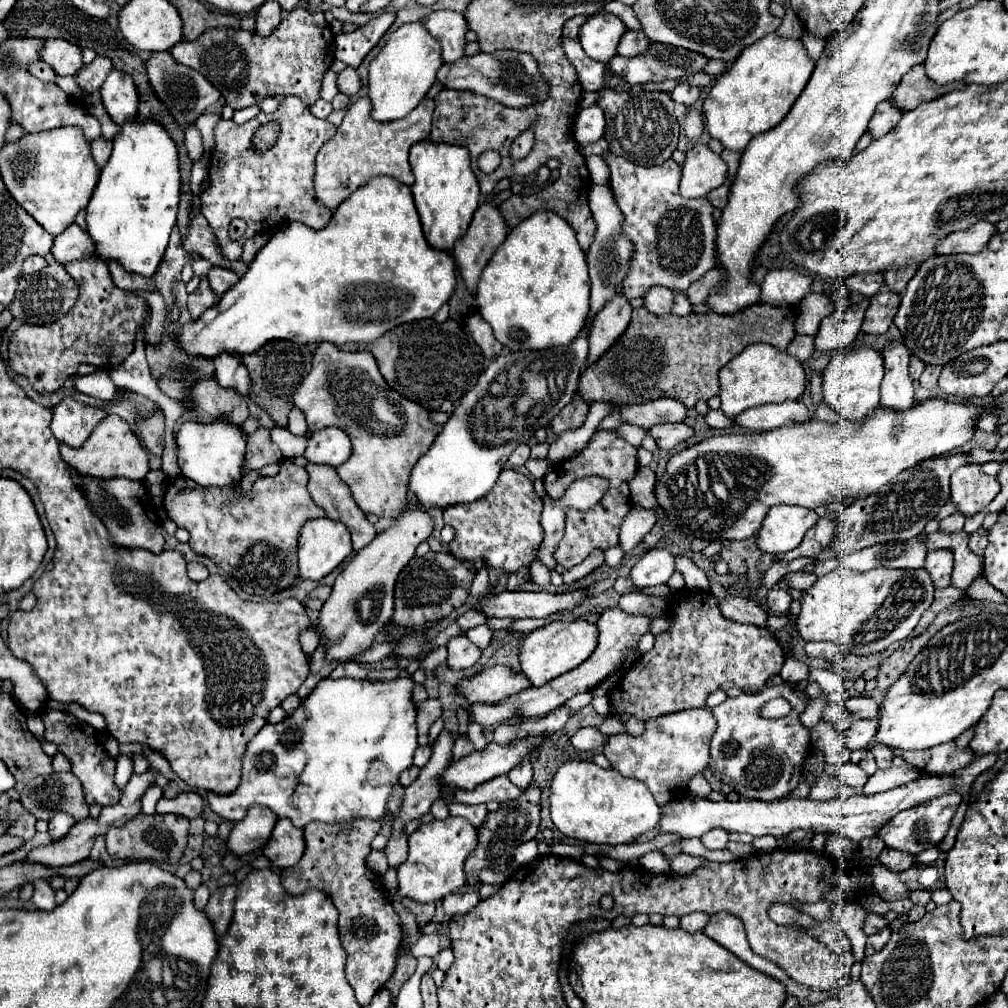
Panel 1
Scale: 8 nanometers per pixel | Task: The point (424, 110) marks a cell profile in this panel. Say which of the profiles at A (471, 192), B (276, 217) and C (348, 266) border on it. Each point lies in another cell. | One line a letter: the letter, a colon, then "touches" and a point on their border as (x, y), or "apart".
A: touches (409, 162)
B: touches (314, 174)
C: touches (370, 179)

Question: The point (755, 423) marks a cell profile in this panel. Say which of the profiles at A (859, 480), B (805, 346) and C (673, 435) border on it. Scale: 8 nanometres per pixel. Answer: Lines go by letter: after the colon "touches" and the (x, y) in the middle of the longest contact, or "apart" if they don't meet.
A: touches (782, 425)
B: apart
C: apart

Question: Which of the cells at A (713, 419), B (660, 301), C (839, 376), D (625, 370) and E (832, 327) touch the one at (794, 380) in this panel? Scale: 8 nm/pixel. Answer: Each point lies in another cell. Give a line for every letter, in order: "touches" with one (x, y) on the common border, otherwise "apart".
A: touches (725, 415)
B: apart
C: apart
D: touches (739, 354)
E: apart

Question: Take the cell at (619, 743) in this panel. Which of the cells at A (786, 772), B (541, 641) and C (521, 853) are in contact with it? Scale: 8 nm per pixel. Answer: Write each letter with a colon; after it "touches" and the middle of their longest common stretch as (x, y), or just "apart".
A: touches (712, 735)
B: apart
C: apart

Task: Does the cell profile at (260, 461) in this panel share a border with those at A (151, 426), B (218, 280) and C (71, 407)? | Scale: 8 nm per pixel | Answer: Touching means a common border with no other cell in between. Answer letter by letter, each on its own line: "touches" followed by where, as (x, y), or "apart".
A: apart
B: apart
C: apart

